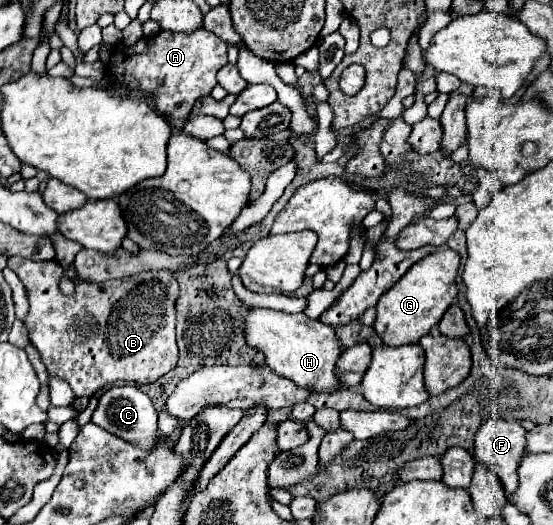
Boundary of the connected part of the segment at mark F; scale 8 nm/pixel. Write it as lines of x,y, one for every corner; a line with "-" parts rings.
494,416
486,424
482,424
482,428
476,432
476,440
474,442
476,442
474,444
476,460
486,464
488,468
492,468
498,474
498,478
500,478
504,490
506,490
508,500
512,500
512,496
514,496
514,492
518,488
516,470
520,466
520,460
528,452
526,450
526,430
524,430
524,426
518,424
518,422
508,422
508,420
502,420
502,418

